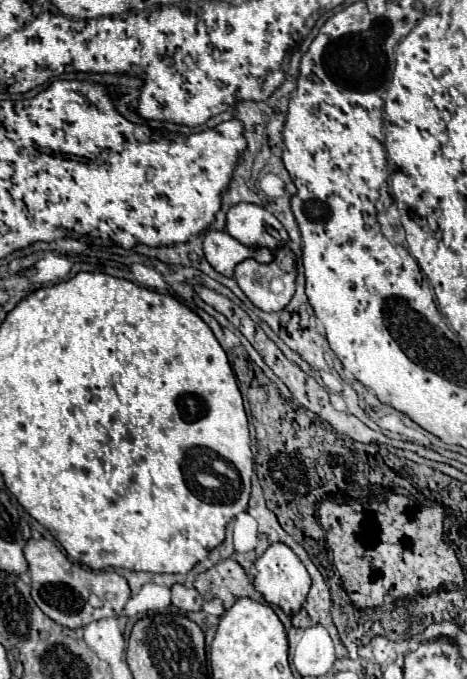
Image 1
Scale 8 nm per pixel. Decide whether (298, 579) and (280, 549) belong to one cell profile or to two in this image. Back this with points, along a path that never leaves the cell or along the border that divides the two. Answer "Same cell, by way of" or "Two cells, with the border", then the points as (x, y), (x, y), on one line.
Same cell, by way of (292, 564)

